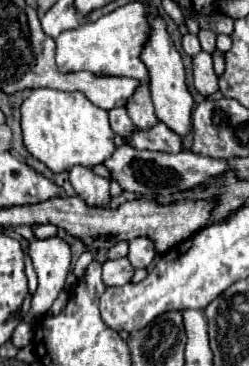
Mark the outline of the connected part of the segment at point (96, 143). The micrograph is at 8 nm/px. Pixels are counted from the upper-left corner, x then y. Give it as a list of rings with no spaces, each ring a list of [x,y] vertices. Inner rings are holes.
[[[34,88],[22,102],[22,134],[26,150],[52,172],[68,172],[74,166],[92,168],[108,160],[114,146],[108,112],[94,106],[82,92],[60,92],[50,88]]]

